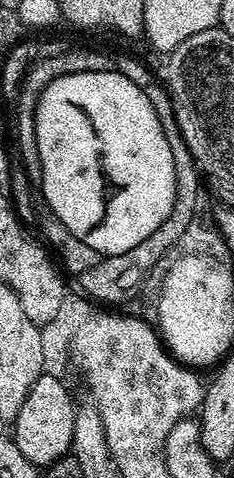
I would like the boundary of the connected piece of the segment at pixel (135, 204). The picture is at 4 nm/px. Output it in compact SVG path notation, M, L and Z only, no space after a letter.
M114 68L82 70L80 73L70 73L52 79L38 94L33 108L35 108L33 122L35 124L37 147L40 149L40 163L43 168L42 200L48 210L55 214L56 219L63 223L77 239L81 239L82 243L85 243L86 246L91 247L93 251L103 257L111 257L132 250L133 247L136 247L143 239L147 239L153 231L156 231L165 223L165 219L169 217L169 213L173 209L175 199L174 165L170 150L173 142L165 135L161 123L158 122L157 114L153 111L153 105L149 103L149 99L143 94L141 87L137 87L136 83L131 83L125 75Z

